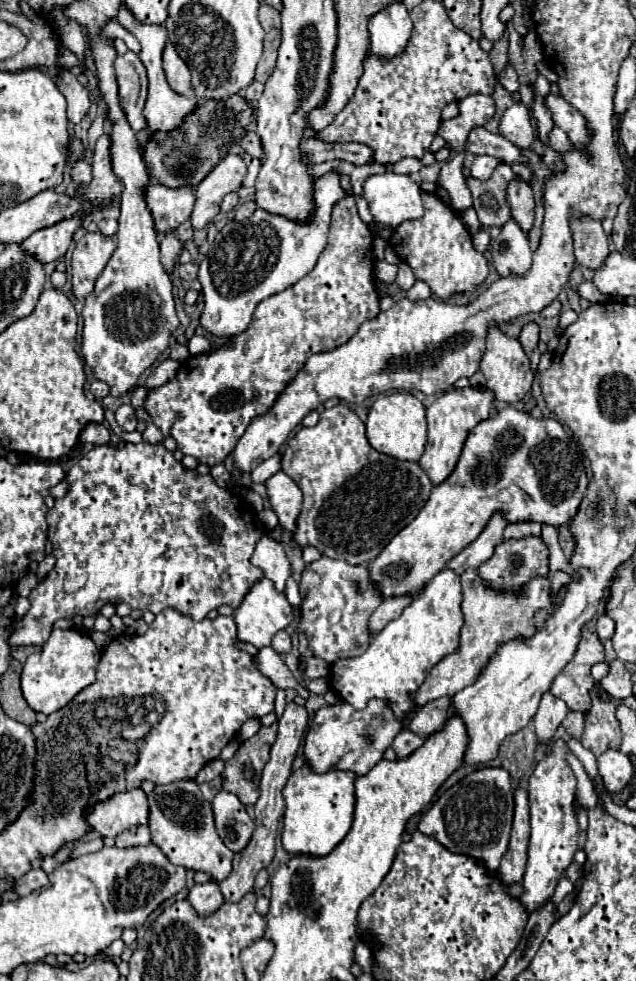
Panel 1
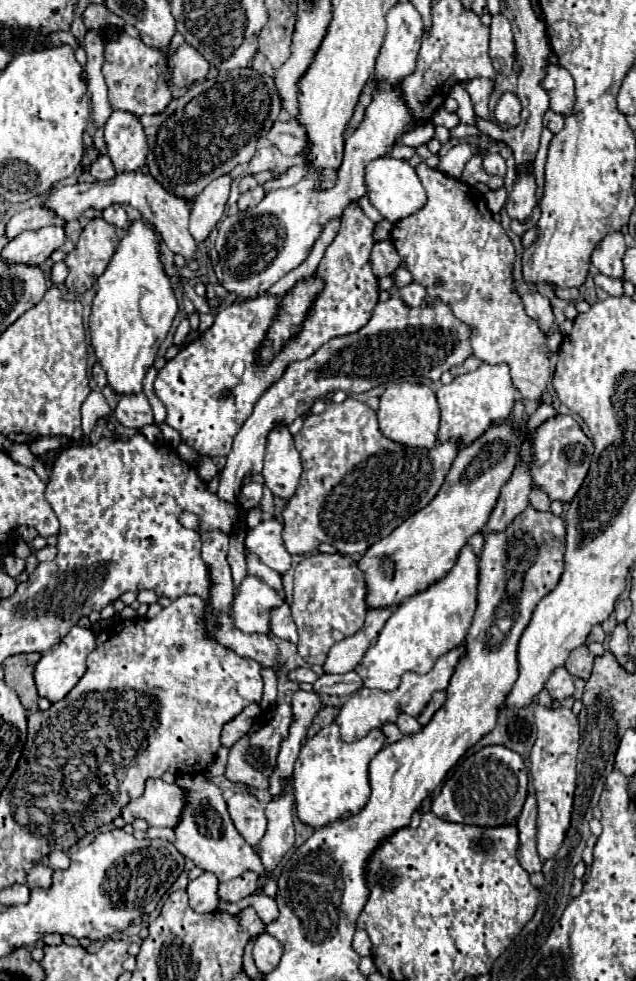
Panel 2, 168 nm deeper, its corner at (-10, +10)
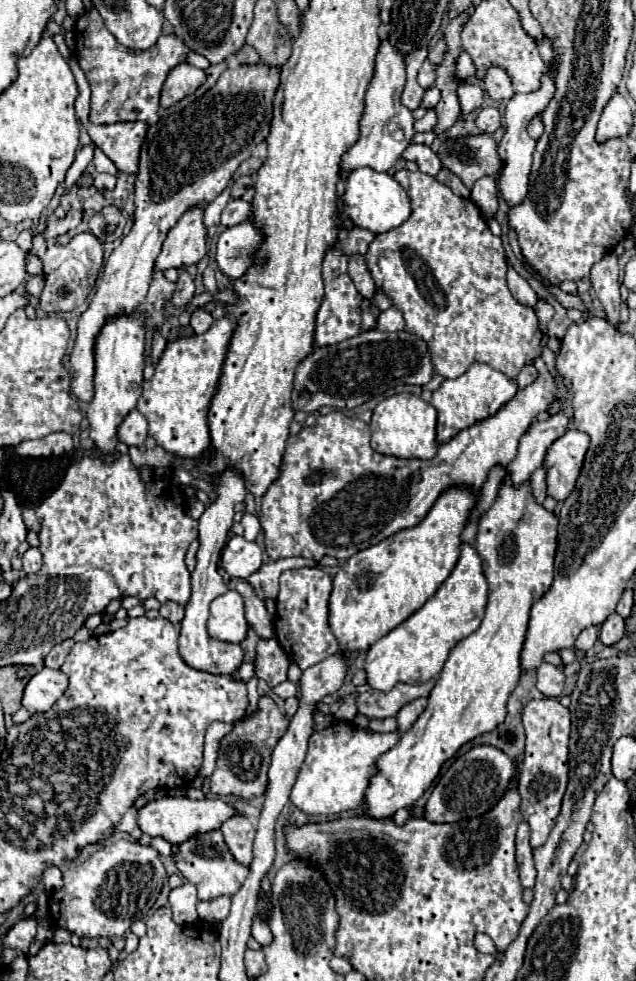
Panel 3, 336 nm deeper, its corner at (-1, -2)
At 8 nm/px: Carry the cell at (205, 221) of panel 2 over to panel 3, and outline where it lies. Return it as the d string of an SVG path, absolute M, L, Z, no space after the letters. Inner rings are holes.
M192 206L184 212L176 228L168 232L162 252L156 258L156 268L180 268L196 264L206 256L206 226L204 208Z

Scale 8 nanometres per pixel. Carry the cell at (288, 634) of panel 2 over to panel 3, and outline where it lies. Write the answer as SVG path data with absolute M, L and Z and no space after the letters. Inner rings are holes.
M230 578L228 586L242 594L244 608L246 608L246 620L256 630L256 634L262 640L272 640L274 638L274 616L268 614L268 610L264 608L264 602L254 594L252 586L246 584L242 578Z

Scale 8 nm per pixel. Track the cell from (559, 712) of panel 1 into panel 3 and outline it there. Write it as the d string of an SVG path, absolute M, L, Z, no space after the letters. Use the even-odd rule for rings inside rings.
M544 662L538 668L536 678L538 678L536 686L546 698L560 698L562 696L562 688L564 688L564 672L562 670Z

